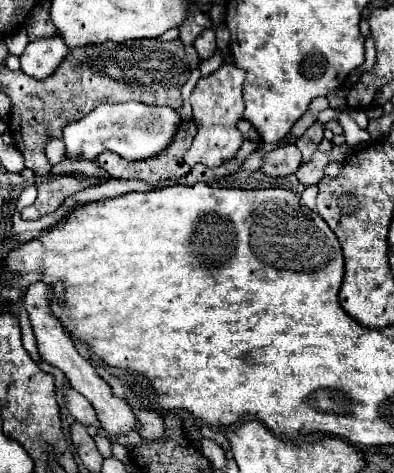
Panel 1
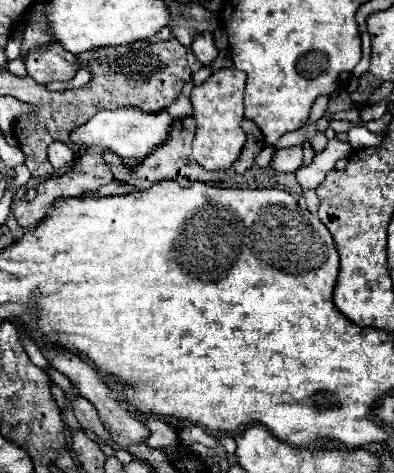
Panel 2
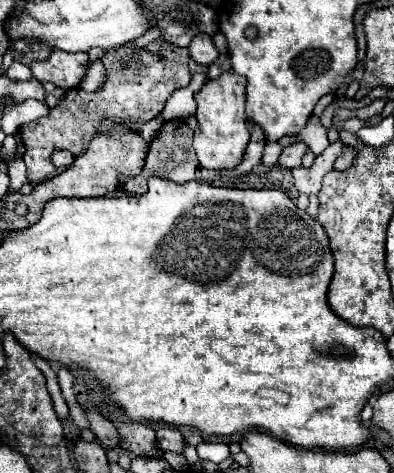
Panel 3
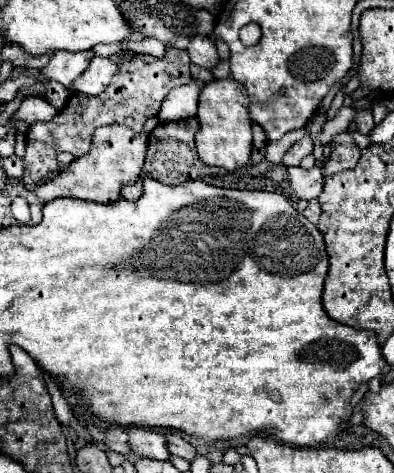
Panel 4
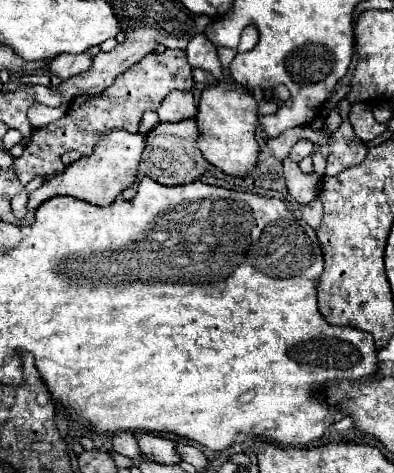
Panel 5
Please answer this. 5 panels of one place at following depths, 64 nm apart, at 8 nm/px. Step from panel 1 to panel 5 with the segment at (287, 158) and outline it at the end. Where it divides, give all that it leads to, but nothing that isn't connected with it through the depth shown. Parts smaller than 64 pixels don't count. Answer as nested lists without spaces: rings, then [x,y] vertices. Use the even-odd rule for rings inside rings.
[[[300,140],[300,142],[296,142],[296,146],[292,148],[290,158],[292,158],[294,162],[300,162],[300,160],[304,160],[306,156],[312,154],[312,148],[314,148],[314,144],[312,144],[310,140]]]

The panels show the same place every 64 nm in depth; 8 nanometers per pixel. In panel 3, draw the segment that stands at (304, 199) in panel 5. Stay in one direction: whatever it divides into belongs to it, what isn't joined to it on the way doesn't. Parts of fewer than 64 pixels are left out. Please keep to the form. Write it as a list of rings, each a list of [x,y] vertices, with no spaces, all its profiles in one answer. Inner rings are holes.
[[[334,142],[314,160],[314,164],[310,168],[302,168],[302,166],[292,168],[292,176],[294,176],[294,184],[296,184],[298,192],[306,194],[306,196],[318,194],[324,174],[332,170],[332,164],[334,164],[336,156],[340,156],[344,152],[344,148],[346,146],[342,142]]]

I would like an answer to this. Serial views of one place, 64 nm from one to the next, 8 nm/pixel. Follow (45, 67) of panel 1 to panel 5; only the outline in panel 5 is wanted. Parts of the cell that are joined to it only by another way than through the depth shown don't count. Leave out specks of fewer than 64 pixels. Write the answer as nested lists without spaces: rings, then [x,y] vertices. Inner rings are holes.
[[[92,46],[92,48],[88,48],[88,52],[82,52],[78,56],[60,54],[50,62],[50,72],[56,74],[60,80],[68,80],[72,76],[78,76],[92,66],[92,60],[98,52],[100,52],[100,46]]]

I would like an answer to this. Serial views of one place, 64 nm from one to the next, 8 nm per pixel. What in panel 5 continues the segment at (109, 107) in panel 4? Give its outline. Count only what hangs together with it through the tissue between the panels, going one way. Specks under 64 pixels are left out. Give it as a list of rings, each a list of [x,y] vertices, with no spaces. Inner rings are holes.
[[[166,50],[162,54],[152,52],[144,56],[136,66],[114,80],[114,84],[108,88],[108,96],[78,96],[72,100],[70,110],[62,120],[34,130],[32,142],[24,148],[22,156],[14,160],[14,172],[18,180],[22,184],[28,184],[34,176],[52,178],[64,168],[64,164],[60,162],[60,156],[64,152],[78,150],[84,156],[90,156],[100,134],[110,132],[112,128],[138,132],[138,122],[146,110],[158,110],[162,100],[172,90],[188,91],[192,90],[192,86],[192,67],[186,62],[186,54],[182,50]]]

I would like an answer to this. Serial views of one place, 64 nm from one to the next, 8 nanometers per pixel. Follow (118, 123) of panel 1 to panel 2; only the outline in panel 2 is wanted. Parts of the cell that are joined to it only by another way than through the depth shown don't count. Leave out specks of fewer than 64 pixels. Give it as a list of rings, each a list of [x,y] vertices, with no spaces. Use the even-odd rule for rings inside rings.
[[[138,108],[100,110],[84,126],[72,130],[70,140],[76,146],[80,146],[80,150],[86,150],[90,146],[104,146],[122,158],[140,158],[142,160],[168,138],[170,124],[172,124],[172,116],[166,110],[156,112],[156,114],[144,114]]]

